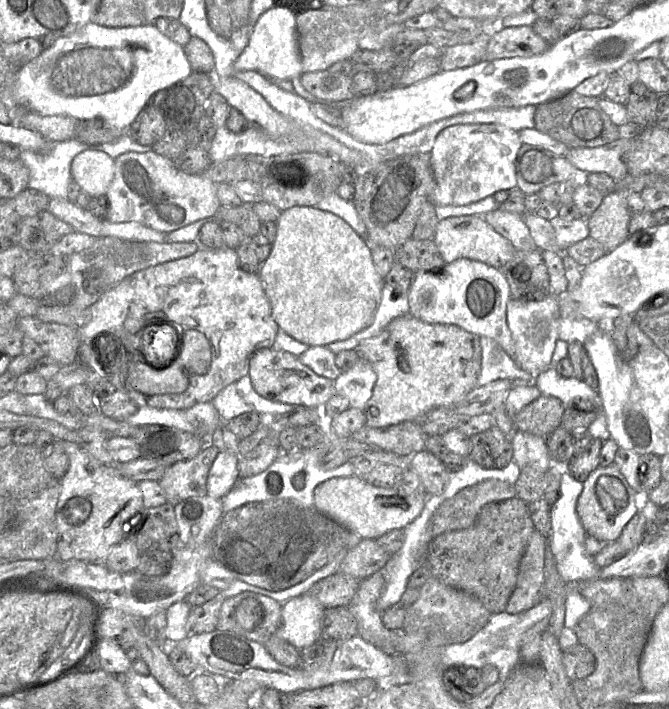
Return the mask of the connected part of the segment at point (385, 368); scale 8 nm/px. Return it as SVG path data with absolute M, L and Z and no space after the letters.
M407 314L355 349L376 373L372 396L363 410L366 426L384 428L415 421L434 408L462 399L477 386L481 367L479 336L452 324L430 324Z

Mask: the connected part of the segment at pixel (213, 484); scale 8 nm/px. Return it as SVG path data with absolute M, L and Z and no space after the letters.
M228 450L220 451L210 468L207 480L207 495L222 499L238 482L239 455Z

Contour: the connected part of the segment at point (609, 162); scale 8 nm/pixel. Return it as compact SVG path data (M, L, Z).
M613 141L598 147L570 148L565 158L579 174L599 172L608 174L616 181L622 180L625 163L621 161L621 154L625 150L612 144Z

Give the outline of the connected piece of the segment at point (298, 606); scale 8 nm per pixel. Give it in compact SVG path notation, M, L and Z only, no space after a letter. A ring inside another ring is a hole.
M306 593L283 603L281 623L276 635L303 651L322 638L326 608Z

